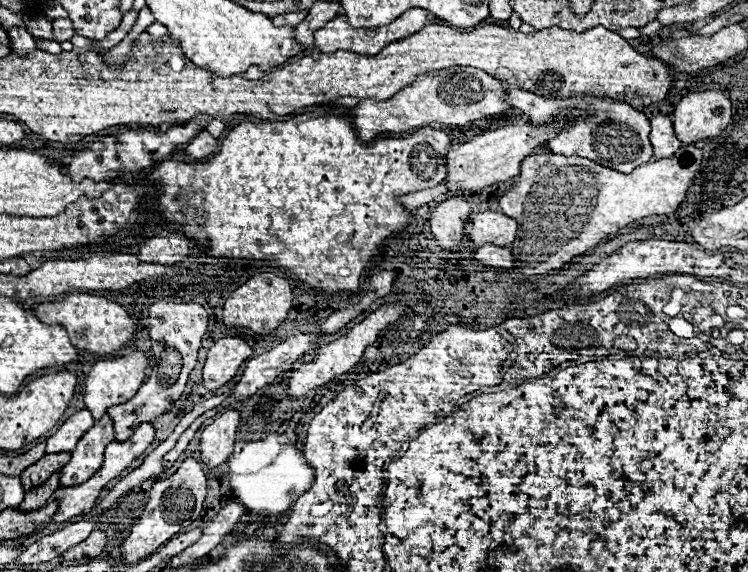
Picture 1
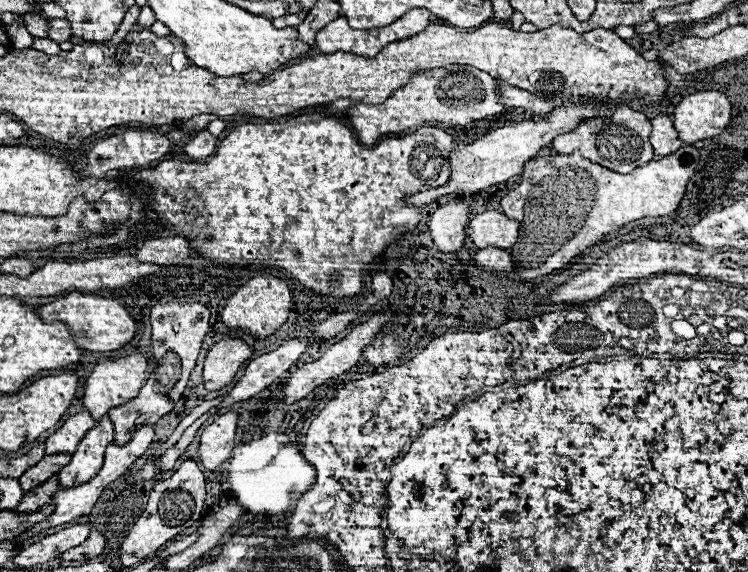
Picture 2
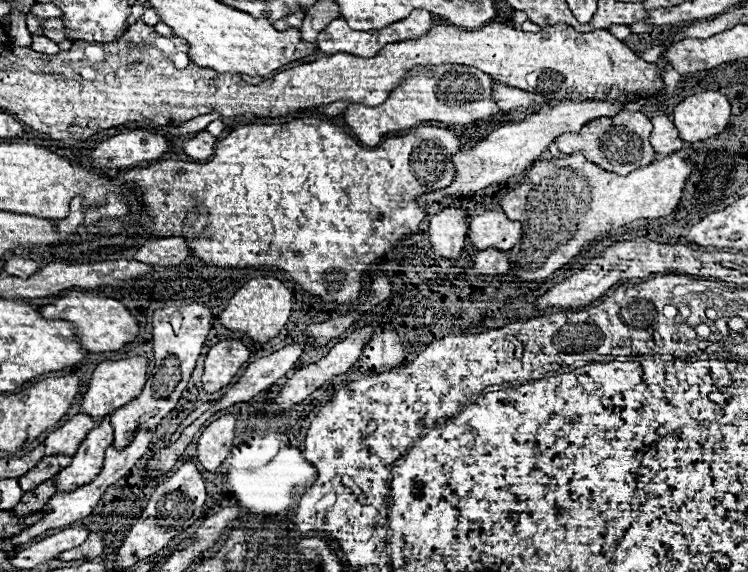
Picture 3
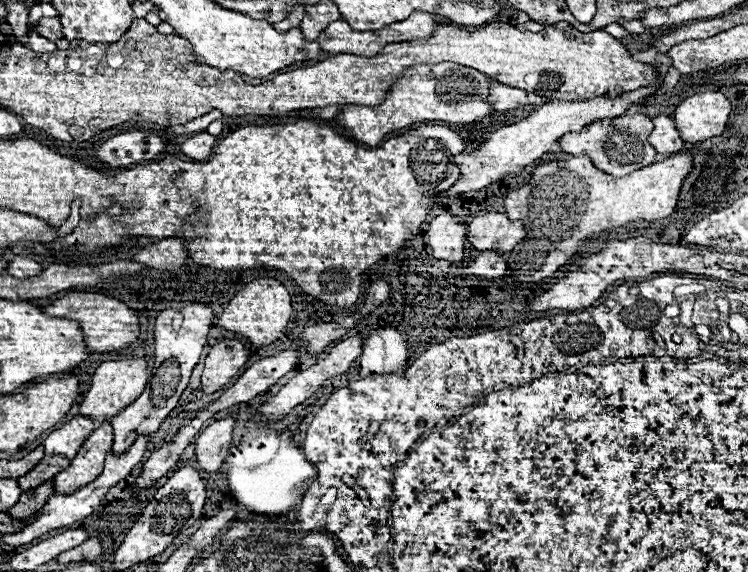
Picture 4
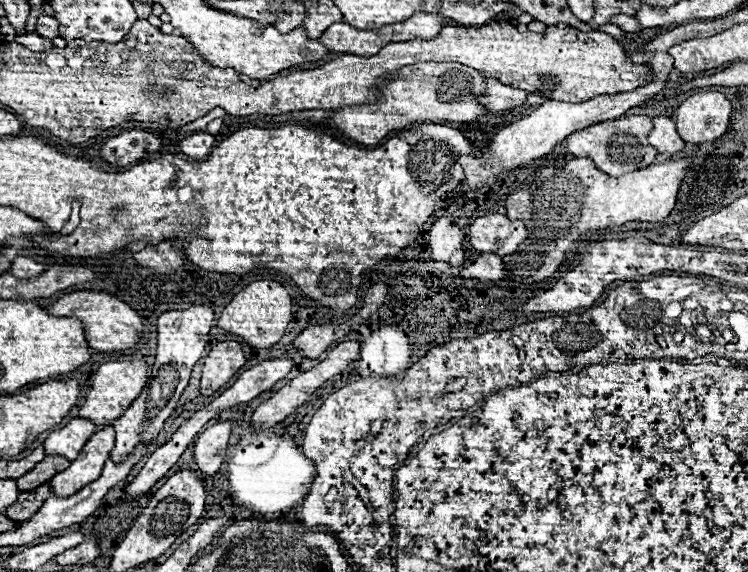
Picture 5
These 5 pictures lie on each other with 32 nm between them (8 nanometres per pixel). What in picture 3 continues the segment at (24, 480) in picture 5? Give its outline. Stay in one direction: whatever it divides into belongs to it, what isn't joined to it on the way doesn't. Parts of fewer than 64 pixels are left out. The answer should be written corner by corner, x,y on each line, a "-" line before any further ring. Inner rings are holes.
56,454
56,456
44,456
32,470
28,470
24,476
18,478
20,486
24,492
28,492
30,488
36,488
38,484
54,478
62,468
66,468
66,464
70,464
70,456
64,454

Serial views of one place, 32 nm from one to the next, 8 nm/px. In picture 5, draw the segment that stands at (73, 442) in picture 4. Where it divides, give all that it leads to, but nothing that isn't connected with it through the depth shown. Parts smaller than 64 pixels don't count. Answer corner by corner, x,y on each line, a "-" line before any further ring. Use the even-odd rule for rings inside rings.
72,418
64,428
54,430
44,440
46,454
58,454
58,456
66,456
68,460
74,460
74,456
78,456
78,448
86,444
86,436
90,436
90,432
96,430
98,426
94,426
90,420

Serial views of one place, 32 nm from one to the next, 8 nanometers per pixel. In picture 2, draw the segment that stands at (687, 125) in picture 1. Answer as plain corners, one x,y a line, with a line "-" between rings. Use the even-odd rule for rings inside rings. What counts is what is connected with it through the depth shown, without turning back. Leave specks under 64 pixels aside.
716,90
684,96
674,108
674,128
684,144
706,140
724,130
732,114
730,100

